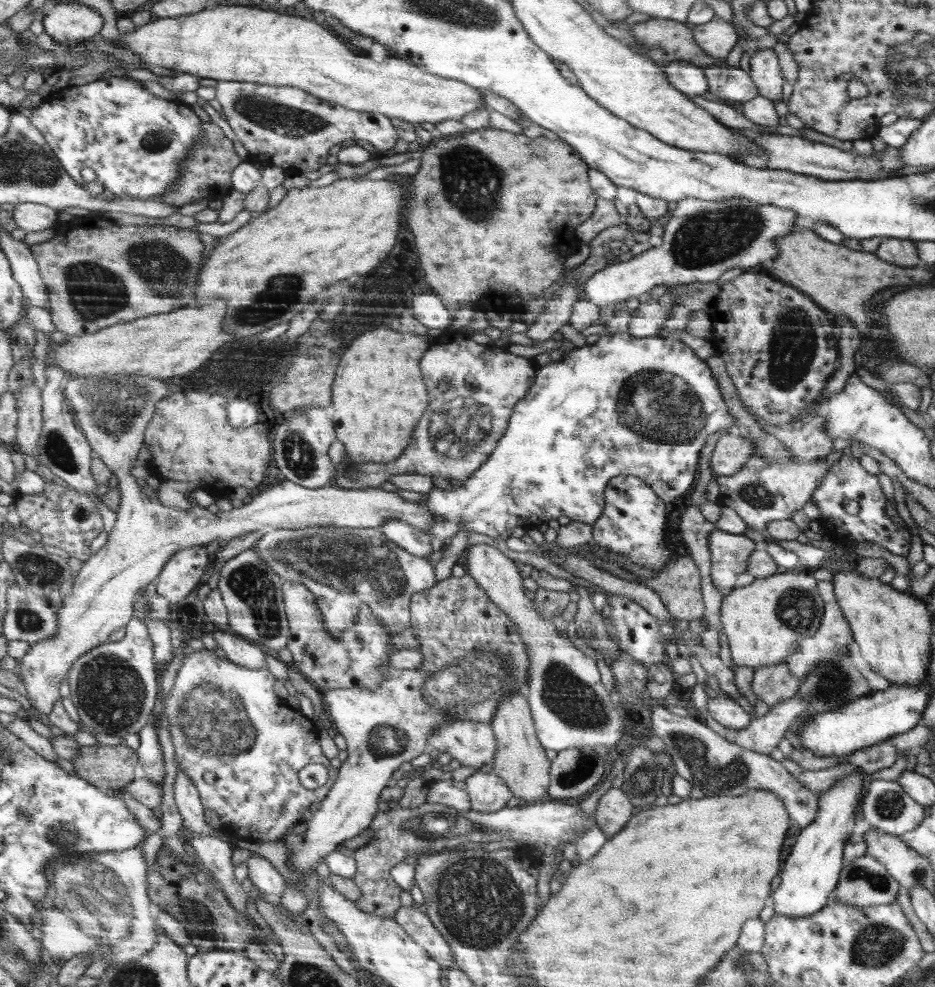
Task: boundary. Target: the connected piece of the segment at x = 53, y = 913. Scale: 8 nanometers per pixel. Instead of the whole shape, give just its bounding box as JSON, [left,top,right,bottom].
[40,846,160,967]

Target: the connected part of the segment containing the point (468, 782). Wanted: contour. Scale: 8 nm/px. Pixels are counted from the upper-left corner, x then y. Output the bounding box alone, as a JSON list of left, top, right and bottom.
[465,771,513,812]

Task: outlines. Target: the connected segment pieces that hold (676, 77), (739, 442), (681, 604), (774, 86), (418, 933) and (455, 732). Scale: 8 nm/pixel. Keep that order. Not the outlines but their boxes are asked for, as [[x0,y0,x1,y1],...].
[[665,60,708,97],[710,433,756,476],[642,556,705,620],[749,48,785,100],[394,905,455,969],[429,717,497,769]]

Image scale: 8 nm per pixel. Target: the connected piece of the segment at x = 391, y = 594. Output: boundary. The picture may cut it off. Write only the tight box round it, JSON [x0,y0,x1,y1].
[256,527,438,637]

